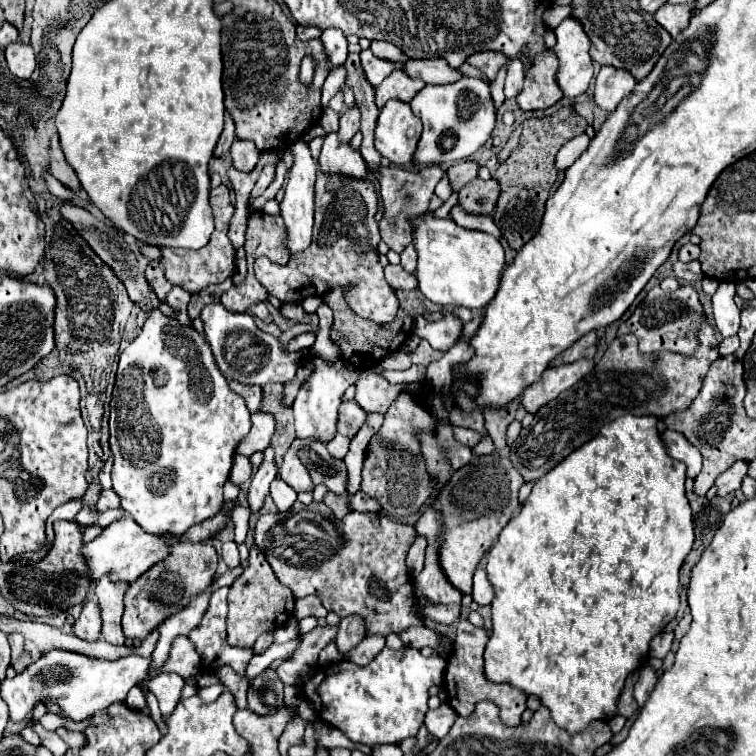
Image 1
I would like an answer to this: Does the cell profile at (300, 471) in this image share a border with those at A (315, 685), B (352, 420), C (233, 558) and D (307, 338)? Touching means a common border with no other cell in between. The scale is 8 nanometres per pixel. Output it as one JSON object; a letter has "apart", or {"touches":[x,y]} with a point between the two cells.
{"A":"apart","B":"apart","C":"apart","D":"apart"}

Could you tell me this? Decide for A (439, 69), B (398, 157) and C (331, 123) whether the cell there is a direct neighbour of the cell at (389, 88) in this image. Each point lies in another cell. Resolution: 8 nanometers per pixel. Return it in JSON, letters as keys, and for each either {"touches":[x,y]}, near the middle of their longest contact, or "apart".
{"A":{"touches":[411,76]},"B":{"touches":[394,99]},"C":"apart"}

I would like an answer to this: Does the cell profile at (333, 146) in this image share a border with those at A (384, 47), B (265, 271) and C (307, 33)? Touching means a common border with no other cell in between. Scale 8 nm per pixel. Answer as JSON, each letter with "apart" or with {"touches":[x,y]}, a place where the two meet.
{"A":"apart","B":{"touches":[340,174]},"C":"apart"}

